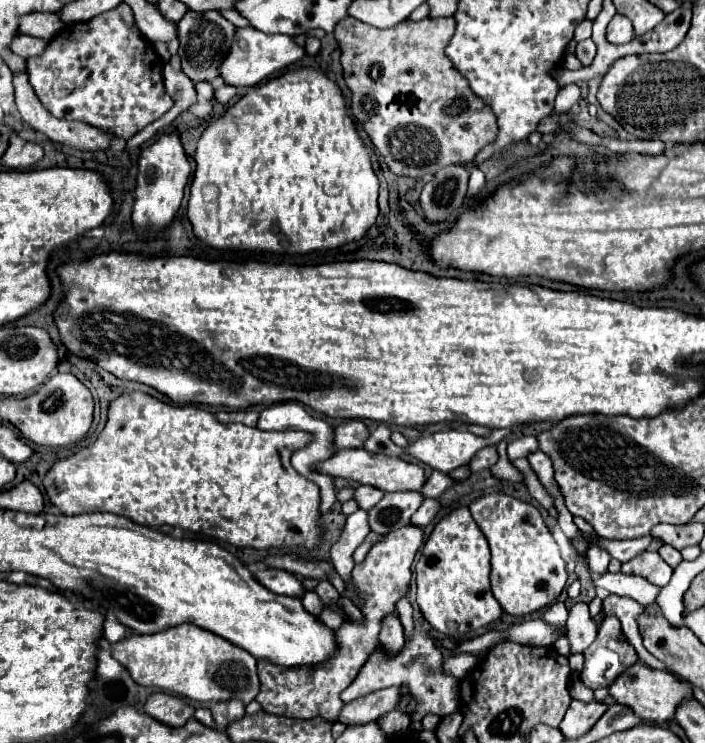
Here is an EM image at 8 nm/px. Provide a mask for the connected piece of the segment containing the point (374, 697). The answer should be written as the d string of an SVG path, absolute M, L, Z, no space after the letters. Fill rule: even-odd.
M386 687L386 689L374 691L374 693L362 695L362 697L354 699L352 703L344 705L342 711L340 711L340 715L336 717L336 721L344 723L348 727L352 723L374 721L382 713L388 713L388 711L396 709L398 693L400 693L400 687Z

